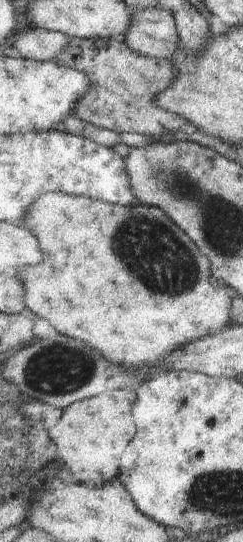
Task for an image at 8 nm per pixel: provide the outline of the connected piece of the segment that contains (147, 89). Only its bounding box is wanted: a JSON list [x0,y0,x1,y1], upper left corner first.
[54,38,189,135]

